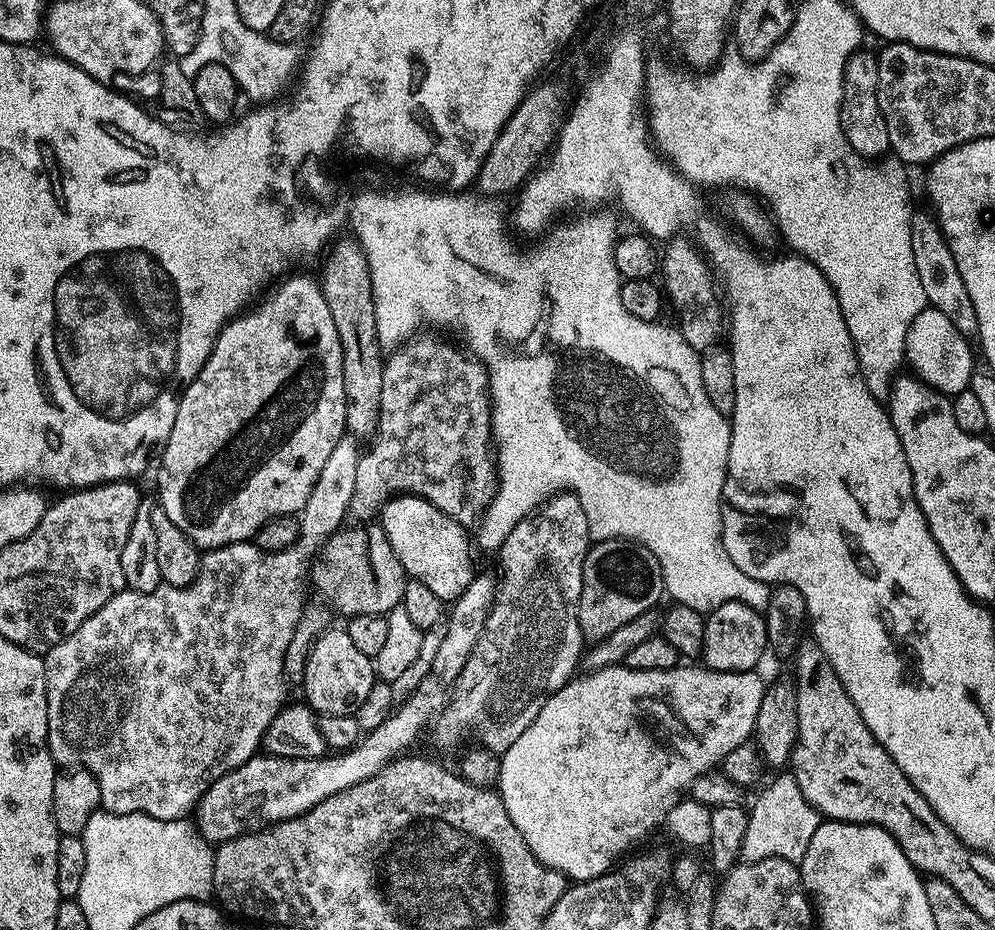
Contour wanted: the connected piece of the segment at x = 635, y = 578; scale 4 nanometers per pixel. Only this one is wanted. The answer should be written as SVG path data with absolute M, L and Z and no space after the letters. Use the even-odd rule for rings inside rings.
M602 540L588 549L582 570L582 594L578 606L578 622L585 641L595 642L614 634L618 626L626 626L643 612L651 612L660 596L665 595L664 579L658 558L632 540Z

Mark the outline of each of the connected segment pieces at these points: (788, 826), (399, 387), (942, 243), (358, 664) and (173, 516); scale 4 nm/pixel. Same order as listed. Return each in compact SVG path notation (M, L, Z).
M790 772L776 776L778 777L759 794L753 808L749 809L746 833L740 850L741 859L745 863L778 857L798 864L822 822L817 809L806 802L796 777Z
M423 332L403 341L393 351L397 352L385 359L382 406L376 430L370 437L372 445L360 453L358 475L354 478L354 498L350 498L348 510L351 519L368 522L393 496L421 496L454 518L454 522L464 529L472 530L481 523L498 489L498 460L494 455L492 392L488 388L488 371L471 351L463 352L450 341Z
M916 210L912 213L910 246L914 246L914 270L918 270L928 304L948 315L964 336L975 337L978 333L978 314L974 314L974 302L970 302L966 282L962 282L962 274L958 274L958 262L954 262L954 254L940 220L931 211L928 212Z
M343 627L331 628L321 632L312 641L308 664L304 667L302 691L308 695L308 707L320 716L355 716L378 682L374 660L373 657L362 654L358 646L354 646L350 634Z
M292 276L284 280L257 308L249 307L232 317L224 329L216 335L216 342L202 370L191 380L180 394L180 405L174 418L174 430L170 430L168 443L163 445L160 456L160 477L156 484L160 487L158 507L166 510L166 518L182 530L201 550L225 548L228 544L243 544L251 541L256 532L270 518L291 516L299 513L310 498L310 490L326 466L334 446L346 434L346 394L342 386L342 342L338 342L338 330L334 330L334 318L330 318L330 306L322 294L319 283L308 276Z

